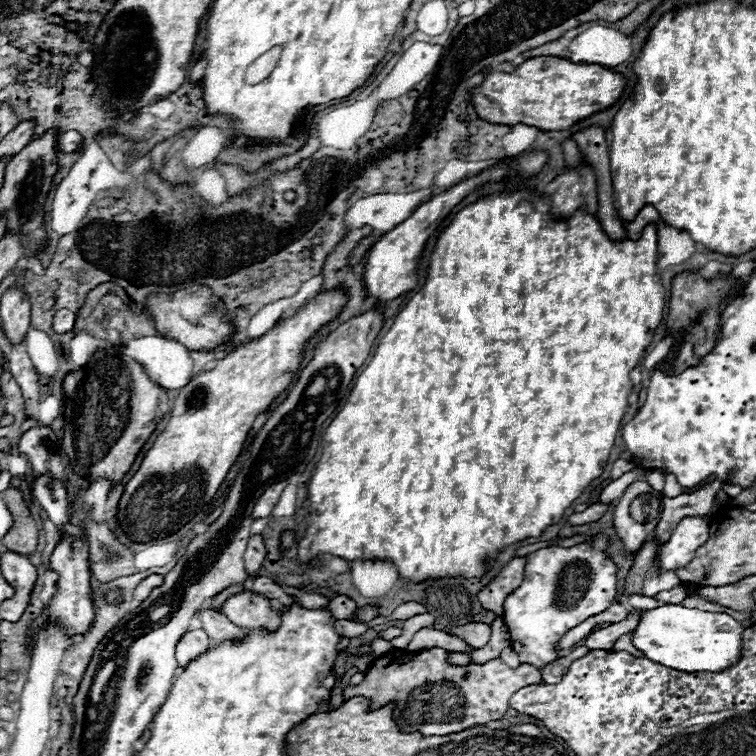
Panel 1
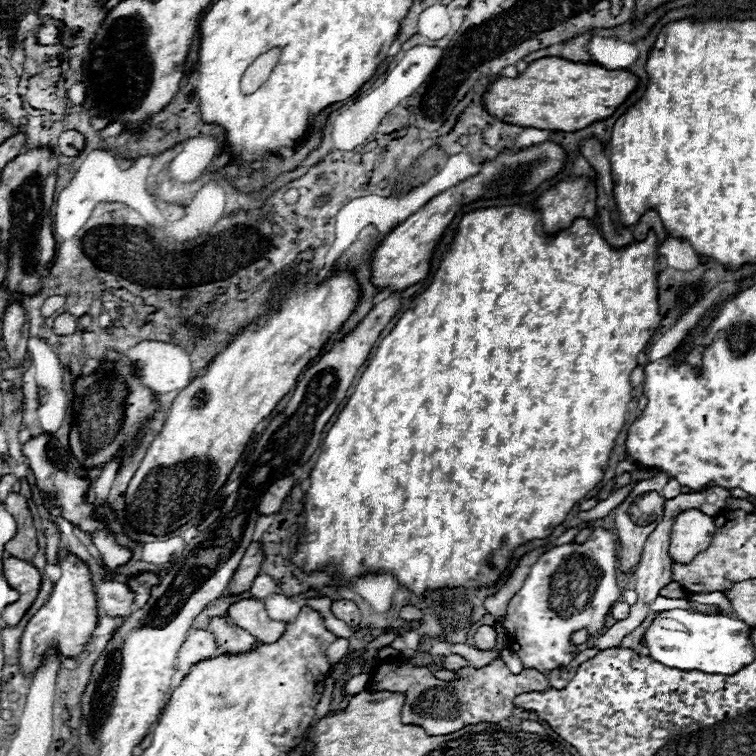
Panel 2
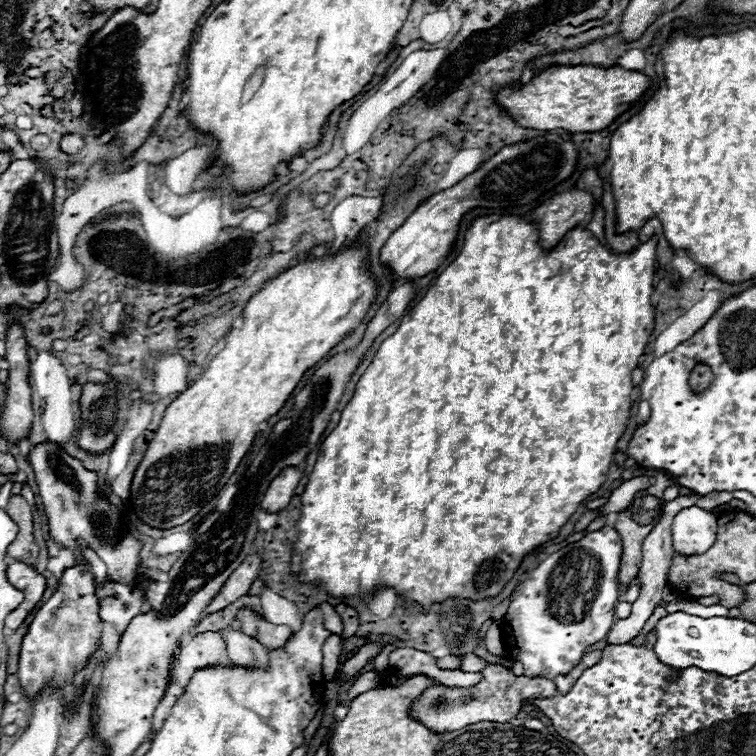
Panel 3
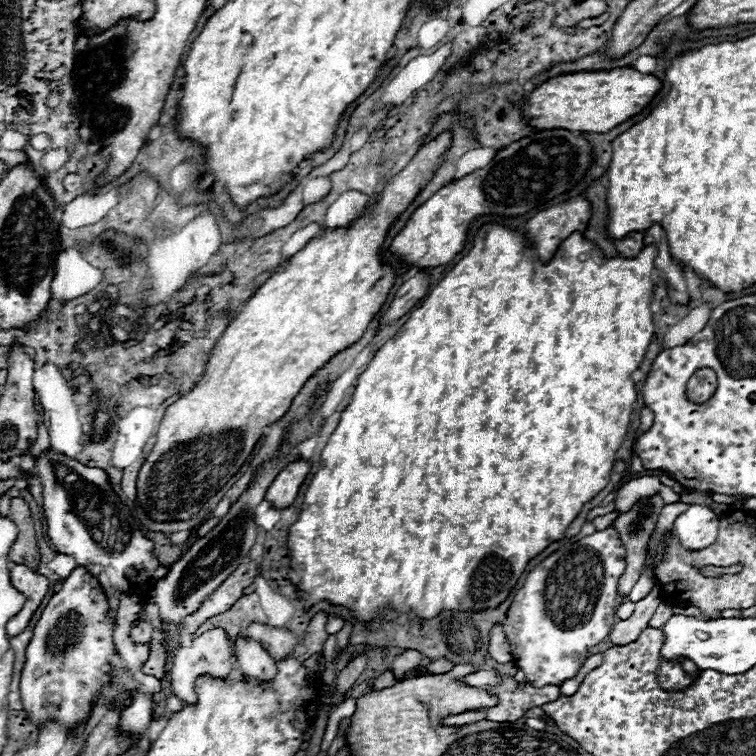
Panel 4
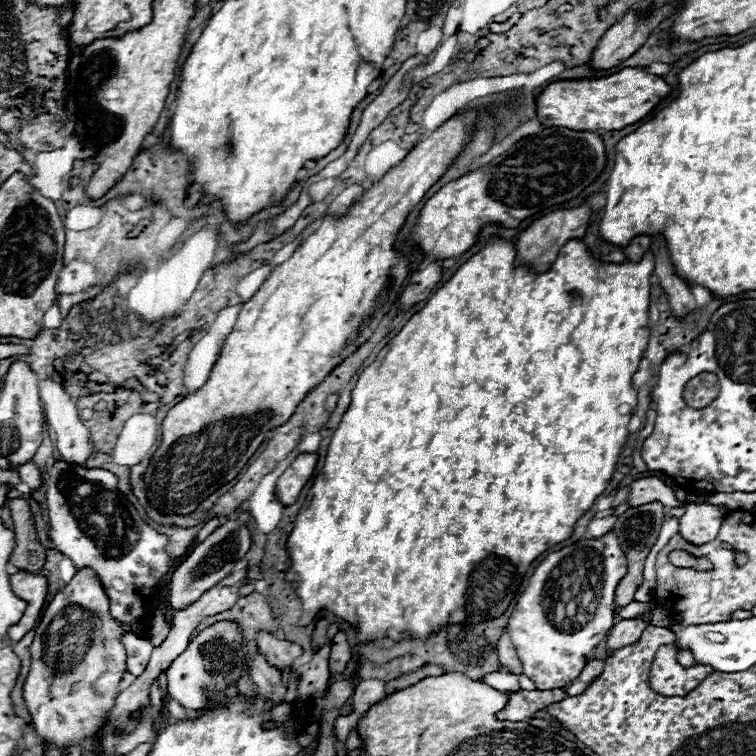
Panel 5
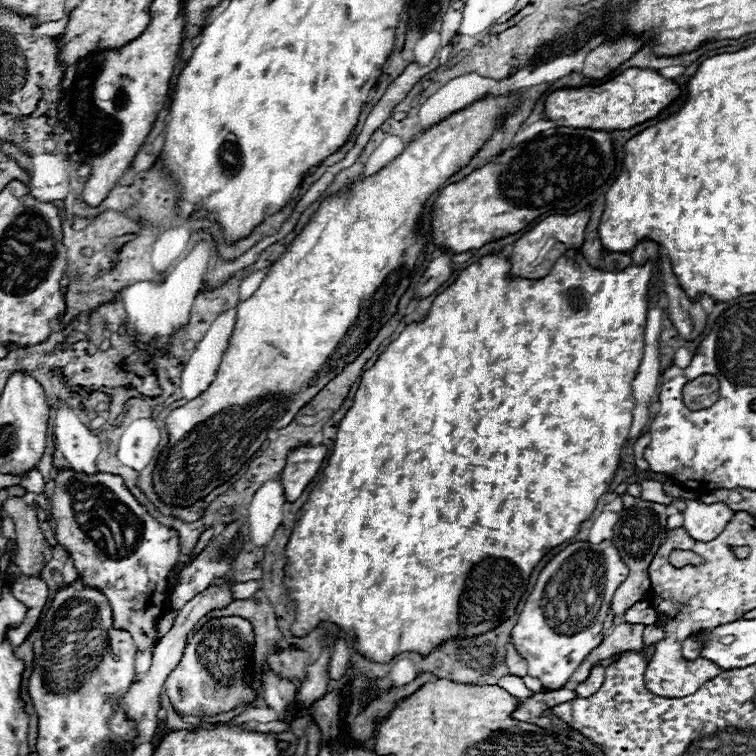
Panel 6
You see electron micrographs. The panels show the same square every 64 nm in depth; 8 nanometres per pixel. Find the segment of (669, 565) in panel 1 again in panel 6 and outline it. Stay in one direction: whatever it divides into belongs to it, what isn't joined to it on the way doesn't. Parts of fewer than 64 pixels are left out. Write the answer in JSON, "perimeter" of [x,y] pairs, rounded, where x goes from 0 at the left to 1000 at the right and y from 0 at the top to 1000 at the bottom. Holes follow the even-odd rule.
{"perimeter":[[[907,661],[905,680],[905,701],[913,712],[923,717],[939,717],[944,714],[963,688],[971,683],[971,675],[966,675],[960,667],[929,667],[921,661]]]}

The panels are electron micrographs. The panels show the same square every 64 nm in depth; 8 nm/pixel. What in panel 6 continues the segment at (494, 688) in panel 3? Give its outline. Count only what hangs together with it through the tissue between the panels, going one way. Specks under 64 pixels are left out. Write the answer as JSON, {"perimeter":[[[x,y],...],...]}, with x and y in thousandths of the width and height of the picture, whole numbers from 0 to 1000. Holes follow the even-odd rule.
{"perimeter":[[[741,910],[735,915],[712,915],[701,923],[693,923],[693,926],[685,926],[685,934],[680,942],[675,942],[675,950],[680,952],[690,952],[690,955],[701,955],[704,950],[712,950],[720,939],[735,934],[735,931],[743,931],[743,929],[751,929],[762,923],[762,915],[757,910]]]}

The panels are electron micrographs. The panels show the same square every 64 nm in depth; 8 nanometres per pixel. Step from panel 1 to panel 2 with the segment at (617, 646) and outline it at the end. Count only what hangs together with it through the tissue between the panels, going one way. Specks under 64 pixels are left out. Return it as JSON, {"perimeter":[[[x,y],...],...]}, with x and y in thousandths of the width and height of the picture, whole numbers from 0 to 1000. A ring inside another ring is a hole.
{"perimeter":[[[862,810],[862,812],[860,812],[860,815],[857,815],[857,817],[854,817],[854,820],[852,820],[841,833],[839,833],[839,836],[833,836],[831,841],[825,841],[825,847],[820,849],[820,854],[823,854],[823,857],[833,857],[833,860],[839,860],[839,862],[847,865],[847,868],[854,868],[857,860],[854,860],[854,854],[847,852],[847,841],[849,841],[852,833],[857,831],[857,825],[865,820],[865,815],[868,815],[868,812]]]}

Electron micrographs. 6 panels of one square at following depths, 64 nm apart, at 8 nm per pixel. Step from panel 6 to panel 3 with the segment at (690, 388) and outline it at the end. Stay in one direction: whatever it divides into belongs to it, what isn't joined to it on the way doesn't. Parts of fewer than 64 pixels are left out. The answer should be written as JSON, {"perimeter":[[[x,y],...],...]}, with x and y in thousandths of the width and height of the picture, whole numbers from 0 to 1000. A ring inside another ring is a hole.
{"perimeter":[[[923,480],[921,483],[921,500],[913,500],[913,509],[918,516],[933,516],[939,511],[943,500],[944,497],[939,487],[931,481]]]}

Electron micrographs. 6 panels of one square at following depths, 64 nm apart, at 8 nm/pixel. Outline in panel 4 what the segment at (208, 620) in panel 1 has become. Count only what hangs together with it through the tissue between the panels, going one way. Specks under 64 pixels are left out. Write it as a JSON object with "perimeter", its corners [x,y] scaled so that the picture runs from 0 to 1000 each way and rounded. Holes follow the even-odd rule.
{"perimeter":[[[328,844],[310,847],[310,886],[341,899],[357,899],[365,892],[357,865],[339,847]]]}

